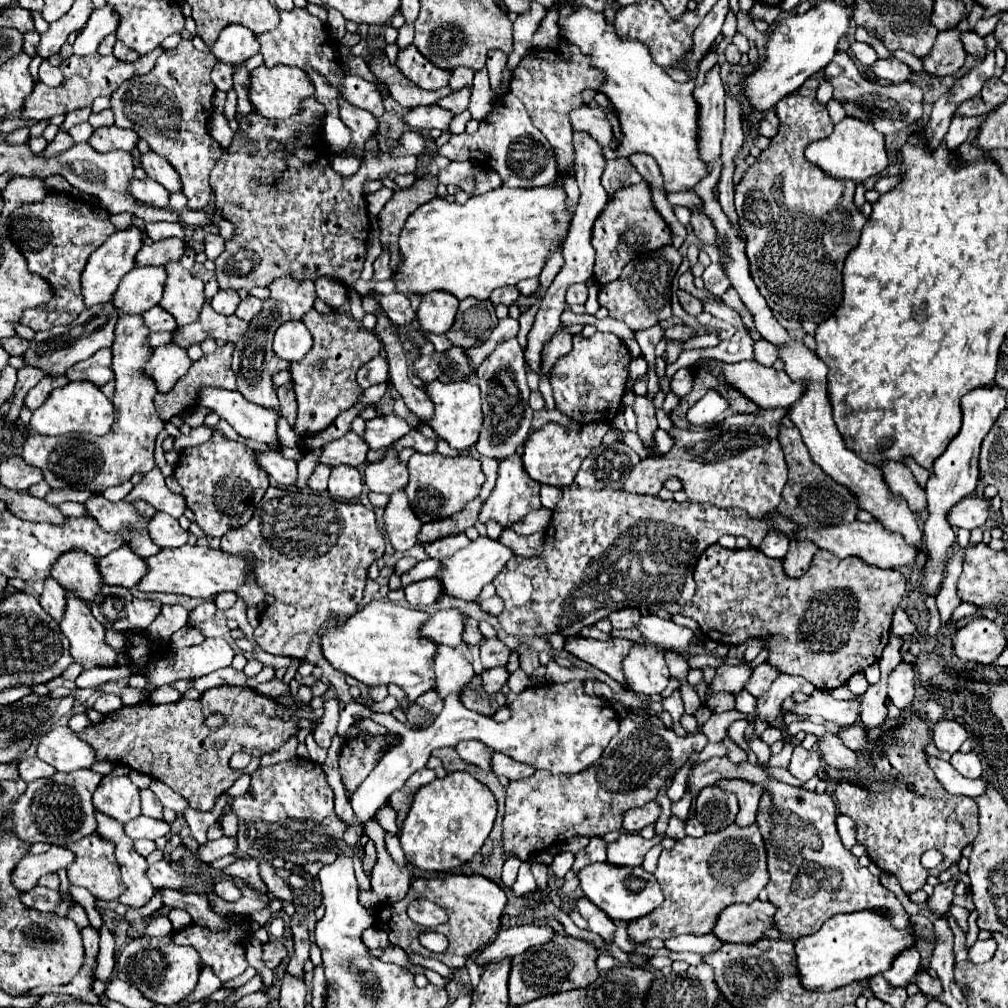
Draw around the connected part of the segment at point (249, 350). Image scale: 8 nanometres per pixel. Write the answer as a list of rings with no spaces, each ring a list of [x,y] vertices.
[[[282,275],[276,281],[272,281],[268,285],[268,291],[270,291],[270,295],[268,295],[266,301],[262,301],[262,311],[250,321],[248,331],[242,333],[242,337],[234,343],[232,371],[238,379],[236,391],[242,393],[242,397],[246,397],[246,401],[250,401],[254,405],[260,405],[260,407],[266,407],[266,409],[272,409],[272,411],[278,413],[280,405],[278,405],[276,389],[272,385],[272,375],[276,371],[288,369],[290,362],[274,355],[270,341],[272,341],[274,329],[278,329],[278,325],[282,325],[284,321],[290,321],[290,319],[302,319],[302,315],[312,309],[316,293],[314,293],[314,283],[310,279],[298,281],[290,275]]]

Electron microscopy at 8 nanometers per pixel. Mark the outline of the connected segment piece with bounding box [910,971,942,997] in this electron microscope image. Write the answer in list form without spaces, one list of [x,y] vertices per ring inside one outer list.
[[[918,971],[914,975],[914,979],[910,979],[910,983],[916,983],[918,989],[926,995],[932,995],[932,997],[938,997],[942,993],[942,985],[938,979],[932,979],[926,971]]]

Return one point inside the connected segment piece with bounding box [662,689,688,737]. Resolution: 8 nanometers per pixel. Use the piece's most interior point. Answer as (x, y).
(673, 704)

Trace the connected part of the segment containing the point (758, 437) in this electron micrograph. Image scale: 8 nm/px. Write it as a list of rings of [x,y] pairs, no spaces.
[[[758,409],[750,415],[730,415],[720,423],[706,429],[678,429],[672,427],[668,433],[674,439],[674,447],[660,457],[642,459],[630,473],[624,491],[638,495],[658,495],[668,477],[678,477],[684,493],[692,501],[710,501],[718,507],[740,507],[752,517],[762,517],[780,503],[780,493],[788,479],[788,467],[782,457],[782,447],[778,445],[778,427],[786,409]]]

